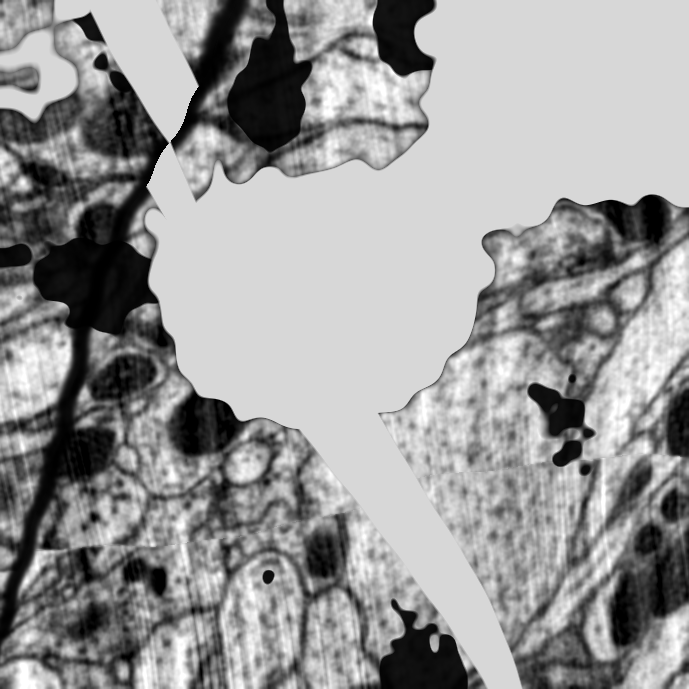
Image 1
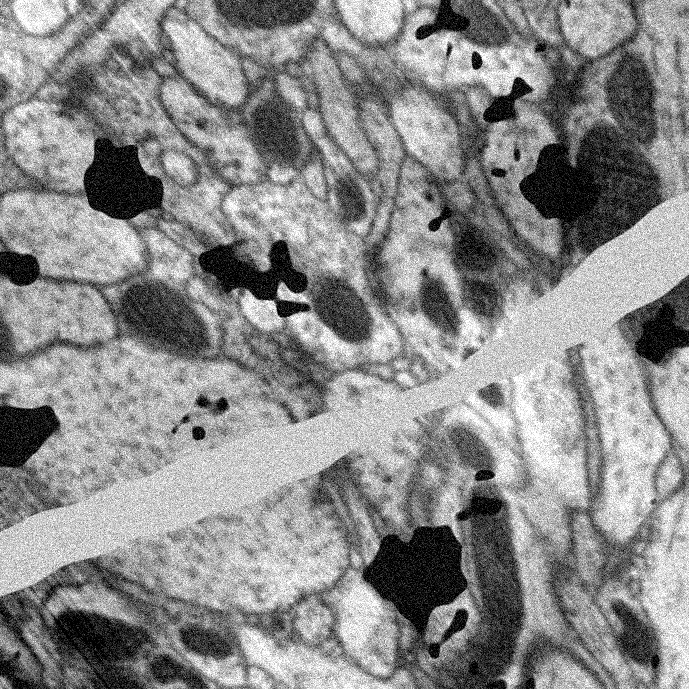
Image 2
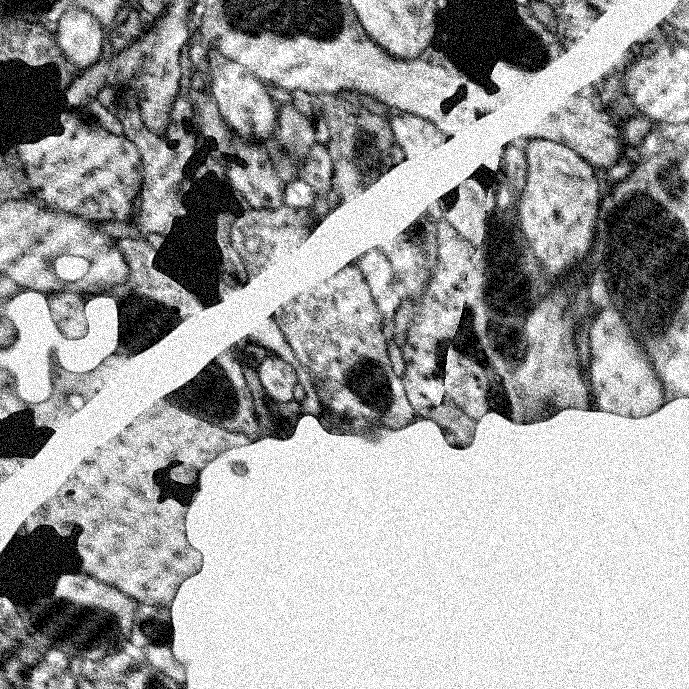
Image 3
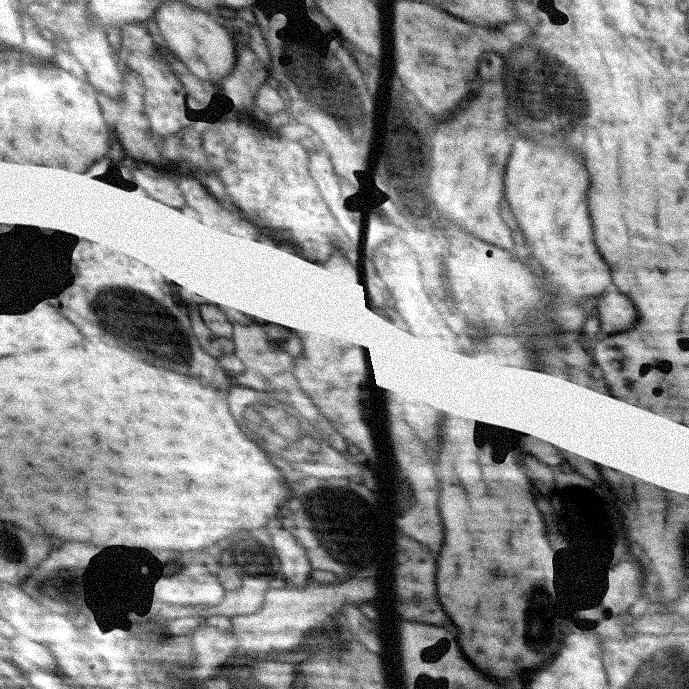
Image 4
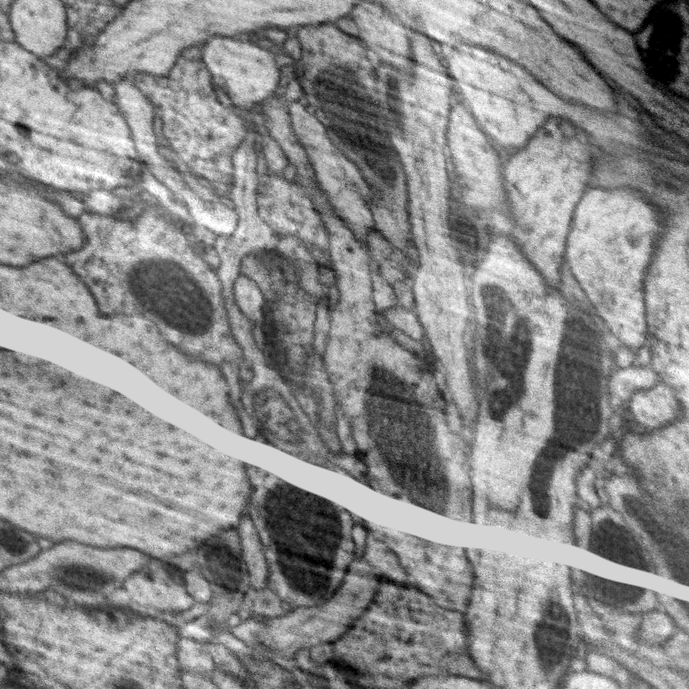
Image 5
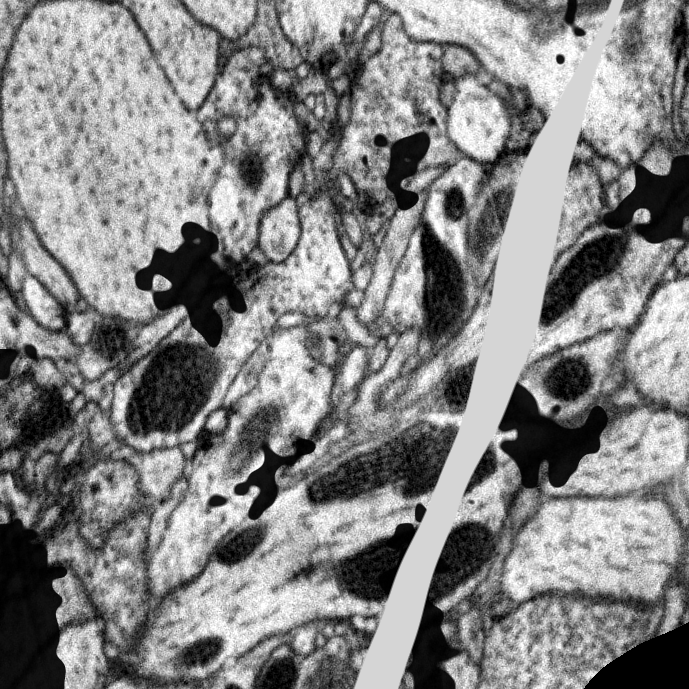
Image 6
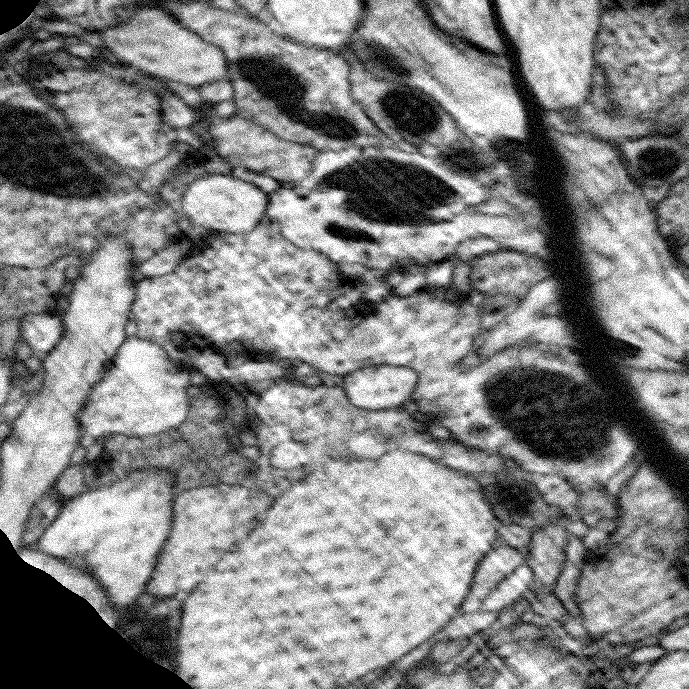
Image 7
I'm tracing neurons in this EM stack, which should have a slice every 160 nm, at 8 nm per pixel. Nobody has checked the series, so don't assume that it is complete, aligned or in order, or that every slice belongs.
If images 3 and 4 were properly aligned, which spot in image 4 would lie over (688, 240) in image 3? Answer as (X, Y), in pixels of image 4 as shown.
(582, 74)

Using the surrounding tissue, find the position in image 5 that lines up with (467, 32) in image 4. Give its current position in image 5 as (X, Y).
(538, 93)

